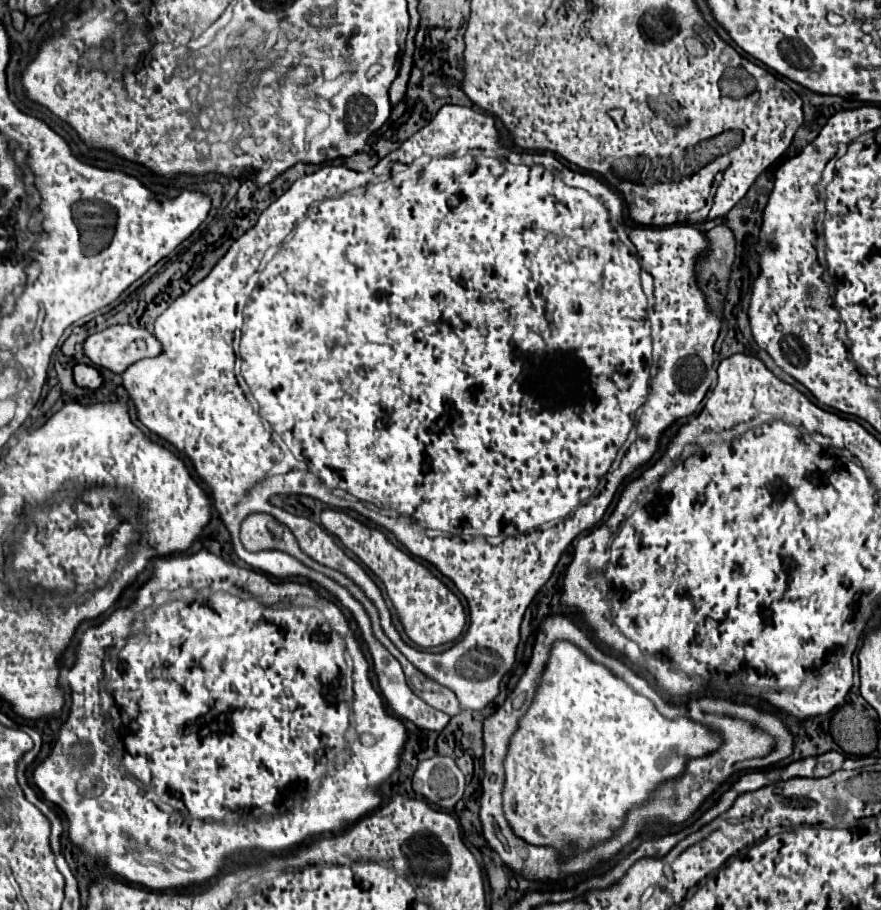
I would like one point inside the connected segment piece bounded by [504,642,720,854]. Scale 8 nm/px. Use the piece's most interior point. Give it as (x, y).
(589, 748)

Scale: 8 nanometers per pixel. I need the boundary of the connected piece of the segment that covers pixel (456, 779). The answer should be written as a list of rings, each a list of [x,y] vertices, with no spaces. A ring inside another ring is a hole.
[[[436,756],[418,764],[412,788],[430,804],[450,810],[464,794],[464,774],[452,758]]]

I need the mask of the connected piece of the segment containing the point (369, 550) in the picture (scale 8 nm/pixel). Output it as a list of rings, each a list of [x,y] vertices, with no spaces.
[[[326,508],[322,512],[322,526],[326,526],[330,534],[338,536],[342,544],[350,548],[384,582],[384,588],[394,608],[398,610],[406,634],[418,646],[422,648],[440,646],[446,642],[454,642],[462,634],[466,624],[466,612],[460,598],[448,586],[444,586],[444,582],[438,580],[428,570],[428,566],[424,566],[420,560],[416,560],[414,556],[392,544],[384,534],[384,530],[370,528],[364,522],[352,518],[346,510],[334,510],[334,508]]]

